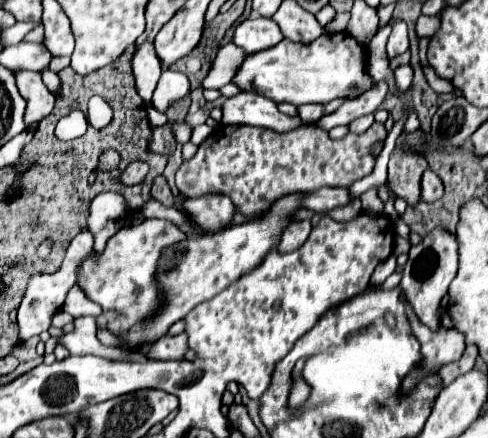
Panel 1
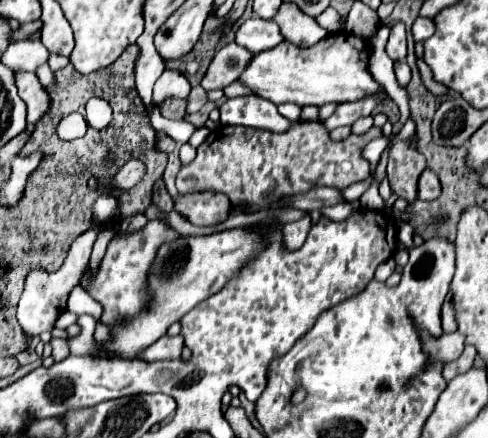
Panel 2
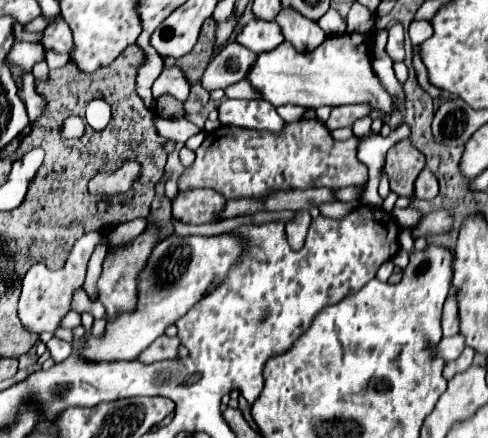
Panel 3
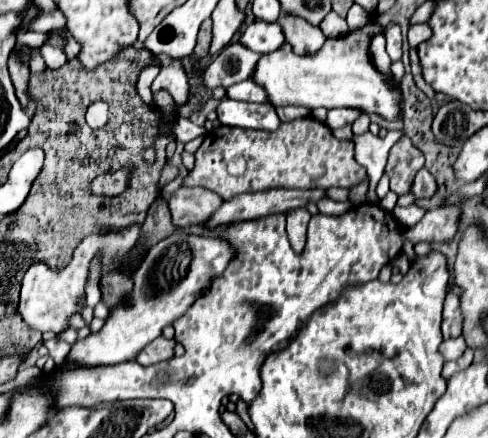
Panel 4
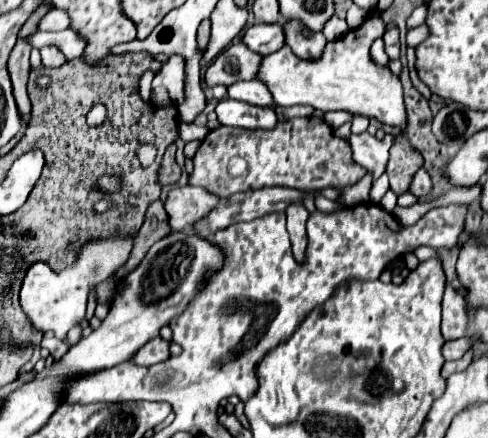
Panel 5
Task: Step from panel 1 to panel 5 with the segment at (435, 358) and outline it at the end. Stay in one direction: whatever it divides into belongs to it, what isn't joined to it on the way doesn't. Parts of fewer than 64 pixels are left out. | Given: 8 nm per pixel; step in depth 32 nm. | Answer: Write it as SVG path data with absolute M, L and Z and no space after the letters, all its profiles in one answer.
M468 338L450 340L450 342L446 342L446 344L442 346L446 360L458 360L458 358L462 358L470 348L472 348L472 342L470 342Z

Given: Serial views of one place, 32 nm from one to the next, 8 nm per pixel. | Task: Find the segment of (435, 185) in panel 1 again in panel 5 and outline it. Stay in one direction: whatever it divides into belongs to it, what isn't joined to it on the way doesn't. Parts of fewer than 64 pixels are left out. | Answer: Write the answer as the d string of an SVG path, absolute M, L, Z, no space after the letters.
M420 168L420 170L414 174L414 180L412 180L412 184L410 184L410 192L412 192L414 196L418 196L418 198L424 198L424 196L430 194L430 190L432 190L432 180L430 180L428 172L426 172L424 168Z

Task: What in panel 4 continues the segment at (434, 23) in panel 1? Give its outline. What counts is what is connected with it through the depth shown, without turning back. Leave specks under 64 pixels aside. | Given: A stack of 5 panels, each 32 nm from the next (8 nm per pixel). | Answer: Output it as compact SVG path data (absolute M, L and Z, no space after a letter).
M414 24L414 26L410 26L410 30L408 30L408 44L410 44L412 48L416 48L420 42L428 40L430 34L432 34L432 30L430 30L428 24Z

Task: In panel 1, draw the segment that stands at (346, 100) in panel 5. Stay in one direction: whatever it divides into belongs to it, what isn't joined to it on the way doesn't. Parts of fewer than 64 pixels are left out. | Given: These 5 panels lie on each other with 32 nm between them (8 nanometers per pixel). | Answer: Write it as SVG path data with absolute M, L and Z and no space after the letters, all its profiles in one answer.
M346 32L324 34L312 44L282 40L274 48L250 54L238 70L234 84L246 92L262 94L272 102L290 104L326 104L336 98L354 98L374 88L366 72L366 48Z

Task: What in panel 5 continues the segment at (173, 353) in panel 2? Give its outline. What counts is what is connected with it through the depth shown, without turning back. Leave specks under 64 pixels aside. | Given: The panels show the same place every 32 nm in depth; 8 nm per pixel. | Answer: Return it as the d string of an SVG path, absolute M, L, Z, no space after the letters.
M156 336L132 356L132 362L136 366L152 366L152 364L158 364L158 362L164 362L164 360L170 358L168 346L170 346L170 342L166 342L160 336Z

